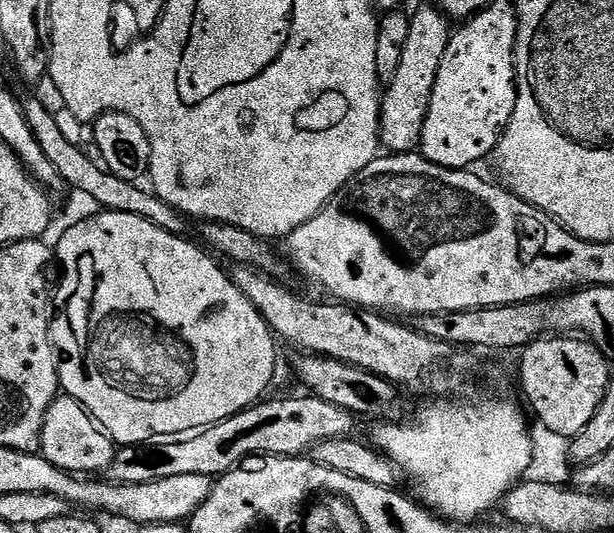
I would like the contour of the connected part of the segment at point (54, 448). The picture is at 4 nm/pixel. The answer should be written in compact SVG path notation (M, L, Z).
M58 396L47 408L47 416L41 429L40 455L55 468L63 468L69 474L97 476L102 473L117 455L118 447L112 438L94 422L79 400L68 396Z

